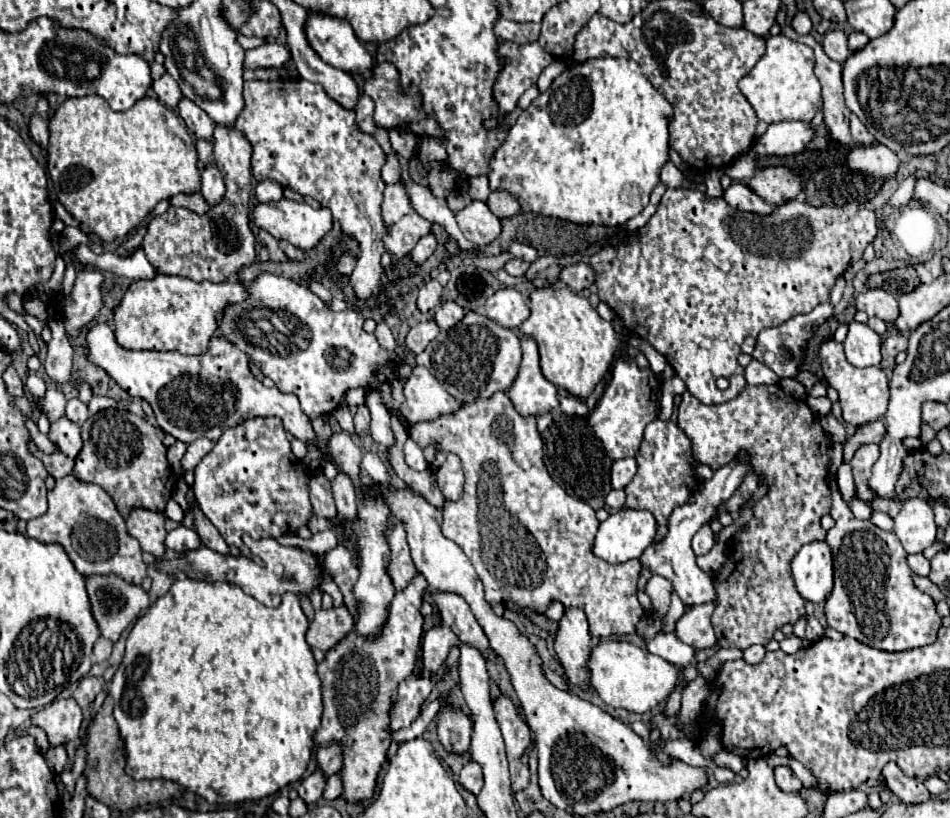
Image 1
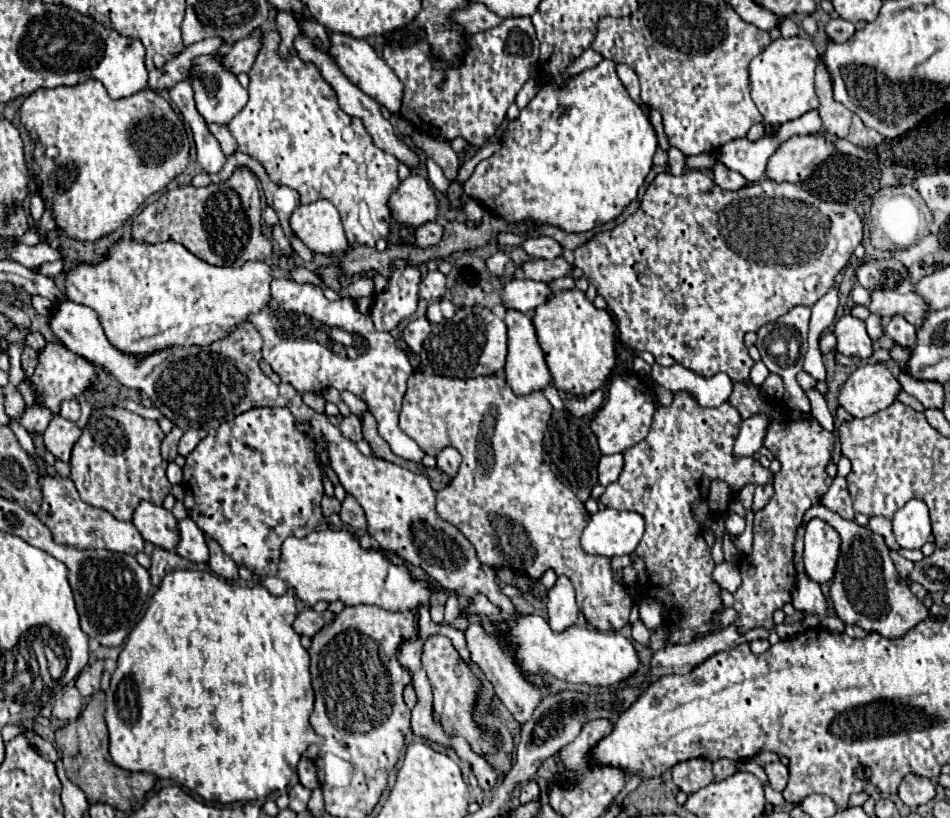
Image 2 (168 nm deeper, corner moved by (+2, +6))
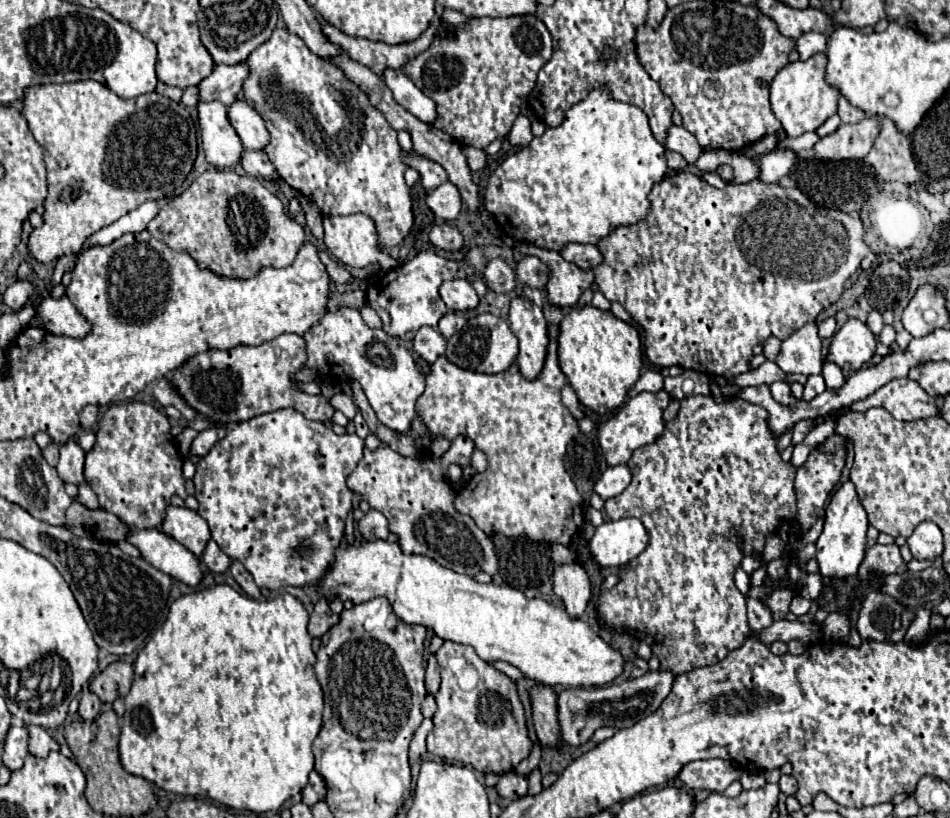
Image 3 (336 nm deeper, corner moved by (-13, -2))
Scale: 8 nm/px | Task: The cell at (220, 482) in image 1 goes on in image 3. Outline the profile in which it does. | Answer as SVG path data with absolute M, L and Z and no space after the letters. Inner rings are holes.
M286 408L286 410L274 410L268 414L260 414L252 420L246 420L244 424L236 424L226 436L224 440L220 440L210 452L208 456L200 458L200 462L196 464L196 474L194 474L194 486L196 486L196 500L198 500L198 514L208 522L208 528L212 532L214 542L220 546L222 552L226 552L232 560L238 560L244 564L244 568L254 576L256 584L260 588L268 588L272 592L284 588L284 586L310 586L316 584L316 580L320 580L320 576L324 576L324 568L328 568L328 564L332 564L332 556L336 552L336 548L342 542L344 536L344 522L348 512L352 510L352 490L346 486L346 478L350 476L350 472L356 468L358 460L362 458L362 450L364 450L364 440L358 438L356 434L334 434L330 428L326 428L322 422L316 420L308 420L304 418L304 414L296 412L294 408Z

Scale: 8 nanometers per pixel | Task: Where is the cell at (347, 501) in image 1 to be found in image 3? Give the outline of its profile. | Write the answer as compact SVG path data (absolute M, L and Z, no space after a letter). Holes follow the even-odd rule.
M378 510L366 512L366 516L358 522L358 530L364 536L364 540L386 540L390 532L386 516Z

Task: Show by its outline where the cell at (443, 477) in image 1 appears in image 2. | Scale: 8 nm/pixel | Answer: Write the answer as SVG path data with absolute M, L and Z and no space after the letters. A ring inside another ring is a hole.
M443 448L437 454L437 468L441 468L449 478L457 474L459 464L461 464L461 454L455 448Z

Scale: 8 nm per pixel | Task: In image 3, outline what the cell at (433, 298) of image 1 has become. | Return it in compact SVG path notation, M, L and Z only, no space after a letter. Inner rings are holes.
M448 280L440 286L440 296L450 310L472 310L478 306L478 294L468 280Z

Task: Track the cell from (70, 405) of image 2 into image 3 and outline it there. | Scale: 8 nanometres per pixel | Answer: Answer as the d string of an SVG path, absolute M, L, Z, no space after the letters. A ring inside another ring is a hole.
M86 406L80 414L80 426L84 430L92 430L98 422L98 406Z

